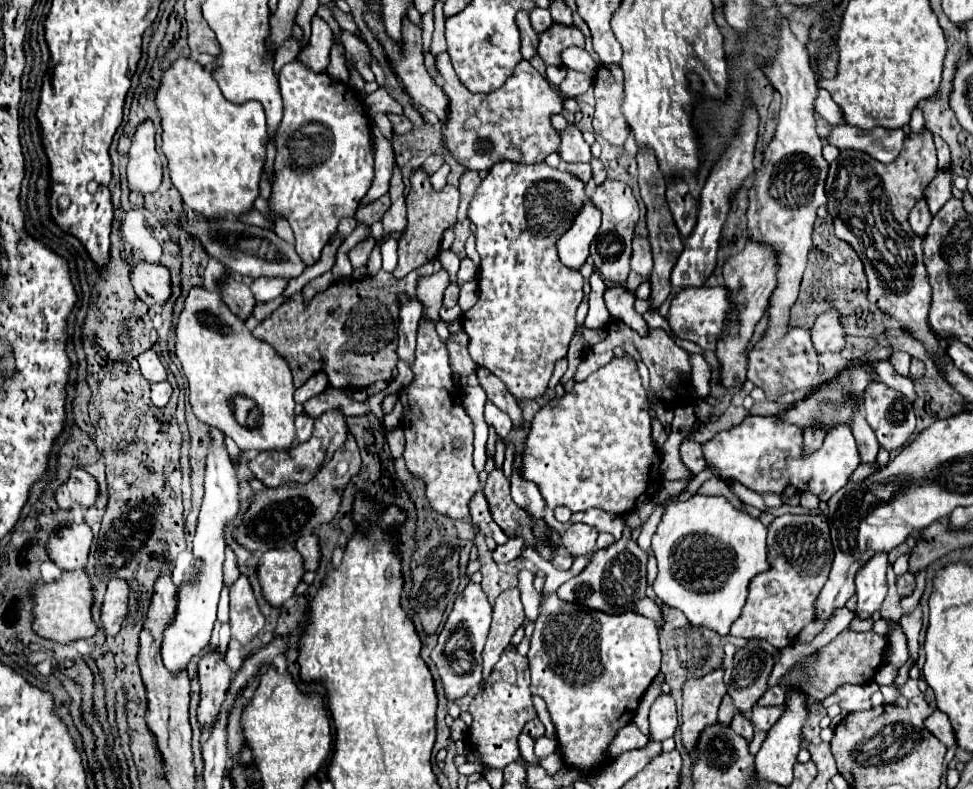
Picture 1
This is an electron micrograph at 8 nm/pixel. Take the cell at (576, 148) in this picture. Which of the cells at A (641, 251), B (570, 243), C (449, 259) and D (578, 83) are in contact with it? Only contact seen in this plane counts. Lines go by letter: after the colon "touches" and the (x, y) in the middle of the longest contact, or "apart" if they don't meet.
A: apart
B: apart
C: apart
D: apart

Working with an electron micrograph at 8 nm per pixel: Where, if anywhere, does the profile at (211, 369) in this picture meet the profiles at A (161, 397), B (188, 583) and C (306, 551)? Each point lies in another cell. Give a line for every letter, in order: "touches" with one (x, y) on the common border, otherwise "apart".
A: apart
B: touches (217, 429)
C: apart

